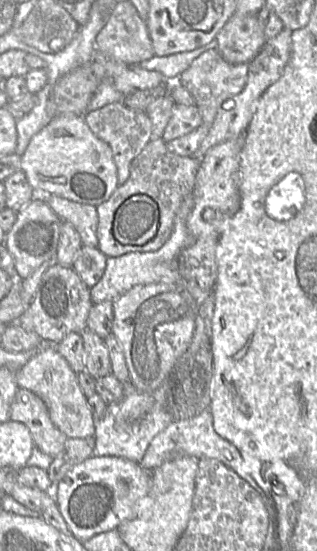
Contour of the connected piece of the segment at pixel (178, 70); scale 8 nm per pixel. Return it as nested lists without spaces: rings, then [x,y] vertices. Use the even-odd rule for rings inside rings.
[[[216,38],[208,44],[192,51],[179,52],[166,56],[154,55],[152,58],[144,60],[138,65],[149,71],[162,73],[166,80],[176,80],[180,74],[190,66],[195,58],[210,49],[217,49]]]

